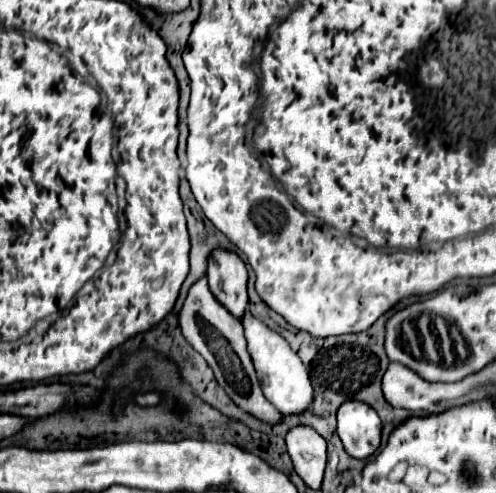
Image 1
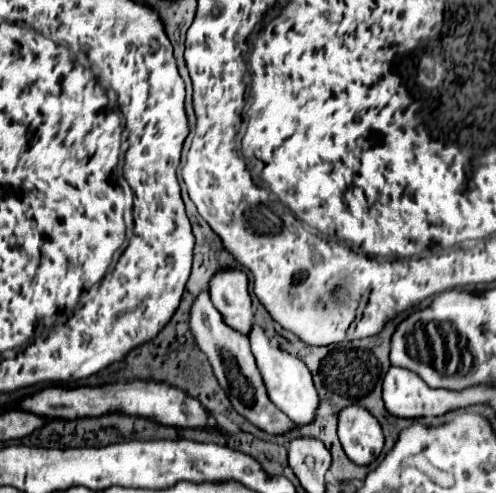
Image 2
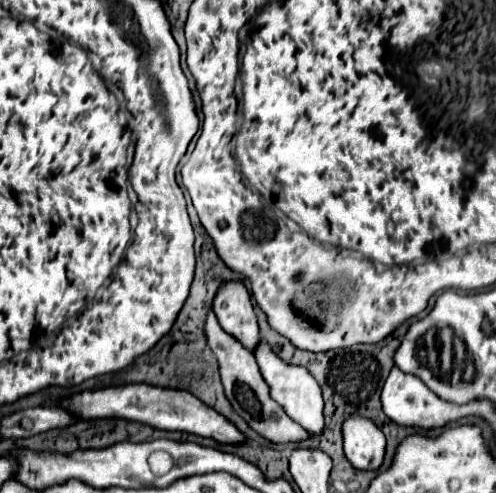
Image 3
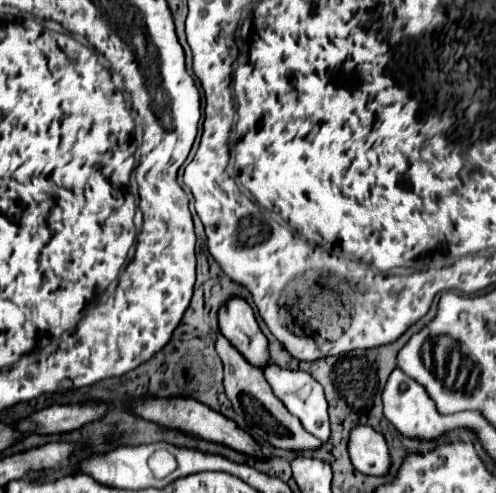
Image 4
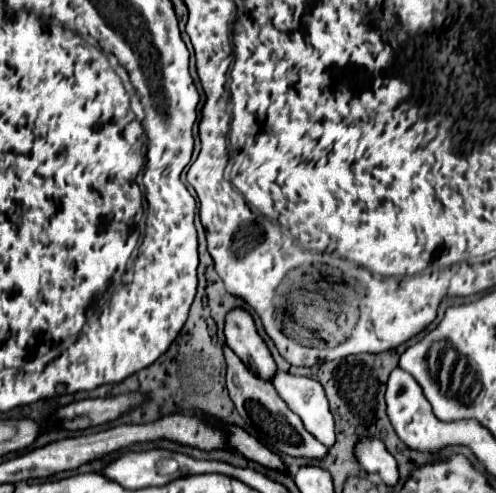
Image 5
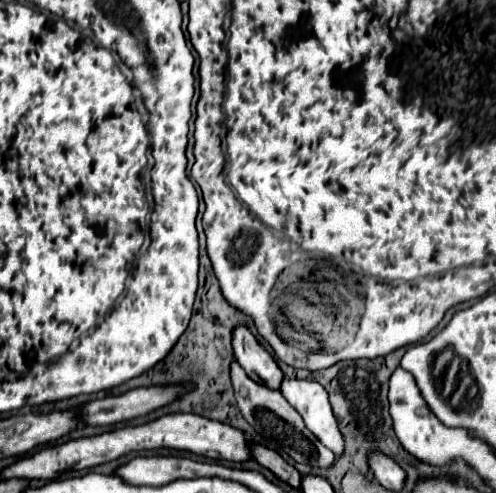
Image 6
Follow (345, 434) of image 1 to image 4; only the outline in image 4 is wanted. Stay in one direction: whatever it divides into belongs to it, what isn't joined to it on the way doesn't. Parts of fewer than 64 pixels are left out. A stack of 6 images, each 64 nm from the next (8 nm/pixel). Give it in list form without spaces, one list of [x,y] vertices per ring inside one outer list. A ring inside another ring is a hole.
[[[356,426],[350,432],[348,452],[352,464],[362,474],[386,476],[390,472],[390,454],[388,454],[386,440],[370,426]]]

